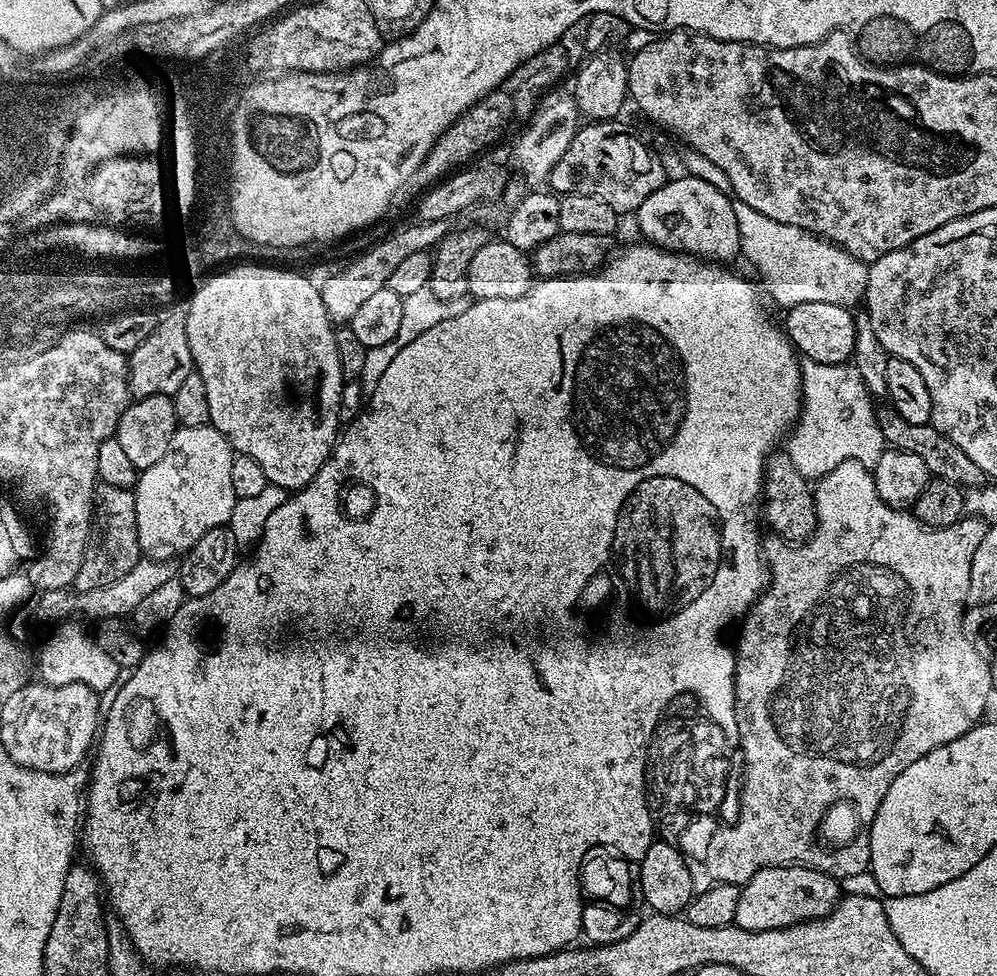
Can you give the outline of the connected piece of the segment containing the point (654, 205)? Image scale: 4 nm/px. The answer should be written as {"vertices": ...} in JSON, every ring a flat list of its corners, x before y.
{"vertices":[[680,174,677,180,669,179,661,188,654,190,642,206,638,206,634,213,636,224,645,241,655,244,669,252,679,252,686,256,694,256,705,262,728,262,735,256,741,255,740,235,738,234,738,218,734,218,733,197,722,194,722,190,714,190,710,182,697,176]]}

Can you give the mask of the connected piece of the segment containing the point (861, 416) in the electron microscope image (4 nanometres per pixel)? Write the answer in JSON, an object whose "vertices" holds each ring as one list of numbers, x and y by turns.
{"vertices":[[813,360,801,361,801,410,797,421,787,437,785,452,788,454,794,468,807,480,817,480,823,477,835,466,852,460,862,465,874,468,878,458,885,452,887,444,882,434,879,415,874,400,861,380,857,367,850,362,846,364,818,363]]}

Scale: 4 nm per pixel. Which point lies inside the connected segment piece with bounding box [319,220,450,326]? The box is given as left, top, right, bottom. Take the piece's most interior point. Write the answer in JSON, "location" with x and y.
{"location":[344,293]}

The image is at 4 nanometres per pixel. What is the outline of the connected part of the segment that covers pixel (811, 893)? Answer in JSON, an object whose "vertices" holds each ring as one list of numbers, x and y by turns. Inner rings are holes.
{"vertices":[[783,864,763,868,754,878,745,880,738,898,738,910,734,910,735,927,742,930,778,930,792,924,805,924,807,920,820,920,829,916,842,899,841,881,827,876,818,868,803,864]]}

